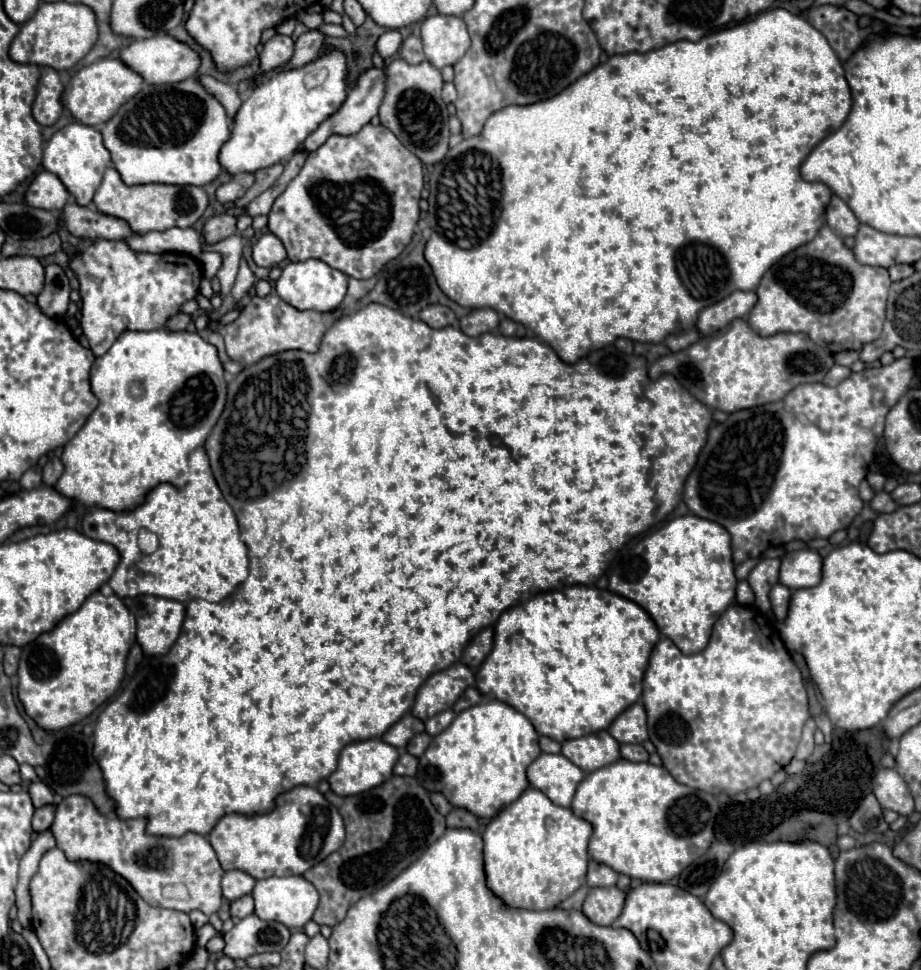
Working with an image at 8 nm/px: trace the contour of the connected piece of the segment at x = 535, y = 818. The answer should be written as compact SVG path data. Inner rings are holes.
M528 788L484 830L482 838L488 888L510 908L556 908L584 884L590 836L590 822L574 816L570 808L550 802L544 792Z

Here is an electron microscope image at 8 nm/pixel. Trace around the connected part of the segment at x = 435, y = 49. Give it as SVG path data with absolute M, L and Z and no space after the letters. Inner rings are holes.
M428 16L422 22L422 44L424 56L434 68L444 68L456 64L460 56L468 50L470 36L466 24L458 16Z

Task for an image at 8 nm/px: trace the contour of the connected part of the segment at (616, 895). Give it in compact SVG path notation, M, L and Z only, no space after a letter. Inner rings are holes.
M618 886L608 888L590 888L582 912L600 926L610 926L624 908L626 894Z

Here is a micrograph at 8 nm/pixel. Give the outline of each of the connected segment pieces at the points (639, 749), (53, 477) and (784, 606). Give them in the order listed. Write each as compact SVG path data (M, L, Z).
M622 744L622 758L632 760L632 762L646 762L648 760L648 752L644 750L642 744Z
M54 456L44 466L44 484L54 486L58 482L58 478L62 476L62 472L64 472L64 464L62 464L62 460L58 456Z
M774 584L772 586L772 590L770 590L770 602L772 602L772 610L774 610L774 614L776 614L778 620L786 618L790 596L792 596L792 592L786 586L782 586L782 584Z

